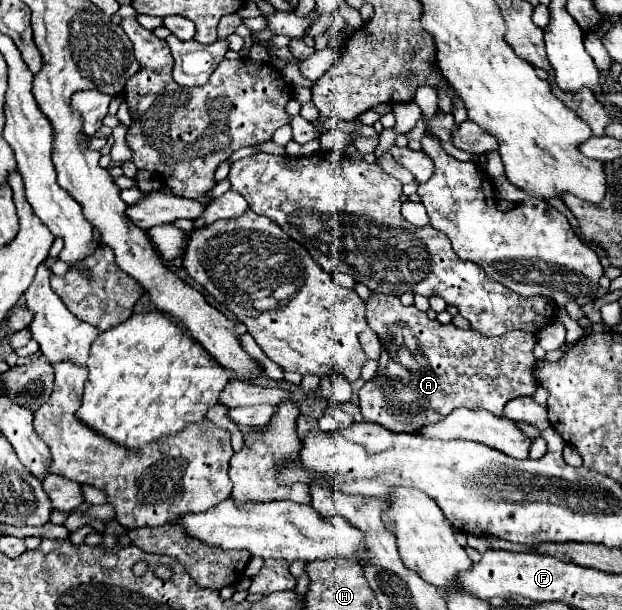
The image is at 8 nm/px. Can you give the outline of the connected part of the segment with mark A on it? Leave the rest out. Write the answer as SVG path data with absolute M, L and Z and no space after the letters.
M371 294L365 302L367 306L367 322L369 322L369 328L379 336L381 344L383 344L383 354L379 358L379 368L377 368L377 374L375 378L371 378L369 382L365 382L365 386L359 390L359 408L361 408L361 414L365 420L369 422L375 422L375 424L381 424L383 428L391 430L391 432L403 432L403 434L417 434L417 430L421 430L421 426L427 426L427 424L433 424L433 422L439 422L441 418L445 418L445 414L449 414L451 410L459 408L459 406L465 406L465 408L485 408L497 416L503 416L503 406L505 406L505 400L513 400L517 396L523 396L523 392L535 392L537 388L537 382L531 374L527 374L525 368L529 368L529 372L533 372L533 362L535 362L535 356L533 356L533 348L535 348L535 336L529 334L529 332L523 332L523 330L513 330L509 334L503 334L501 338L485 338L481 336L479 332L475 330L461 330L461 328L455 328L453 324L439 324L437 320L429 320L425 312L417 310L415 306L403 306L401 300L393 294Z

